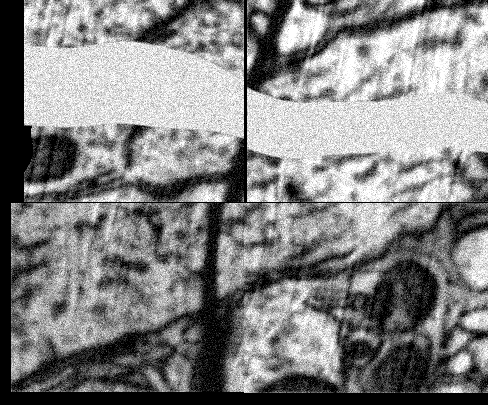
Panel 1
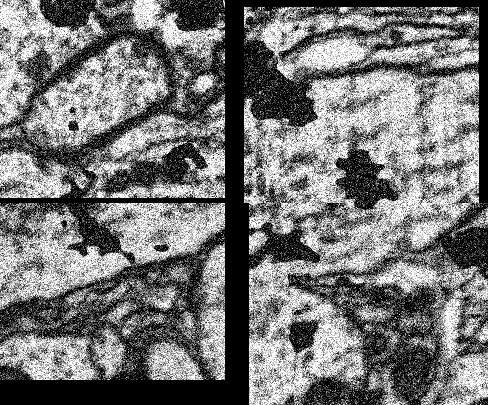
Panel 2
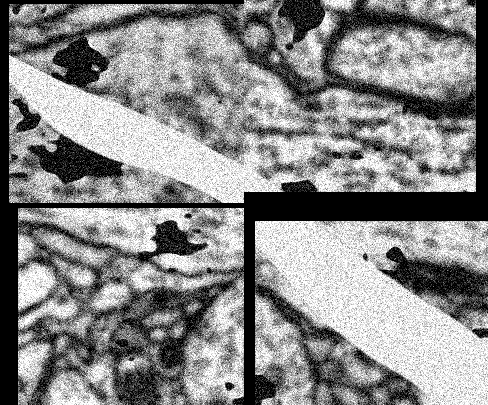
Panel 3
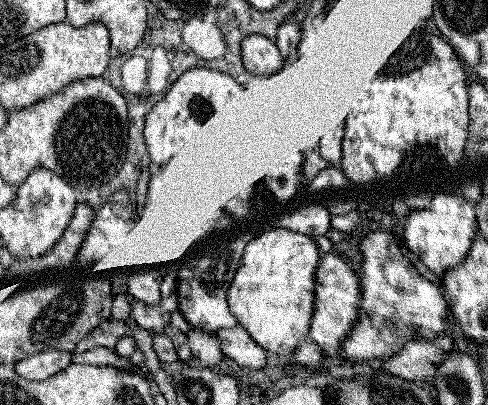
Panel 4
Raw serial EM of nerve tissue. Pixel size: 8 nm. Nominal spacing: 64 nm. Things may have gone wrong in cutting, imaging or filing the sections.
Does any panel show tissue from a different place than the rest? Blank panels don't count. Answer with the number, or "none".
4

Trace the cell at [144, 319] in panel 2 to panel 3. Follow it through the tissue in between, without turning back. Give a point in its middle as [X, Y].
[382, 398]

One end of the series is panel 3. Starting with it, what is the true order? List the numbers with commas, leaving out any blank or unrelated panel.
3, 2, 1

